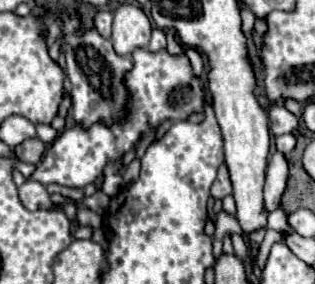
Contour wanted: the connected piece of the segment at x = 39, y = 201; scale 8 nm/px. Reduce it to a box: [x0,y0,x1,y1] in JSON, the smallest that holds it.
[18,181,52,211]

